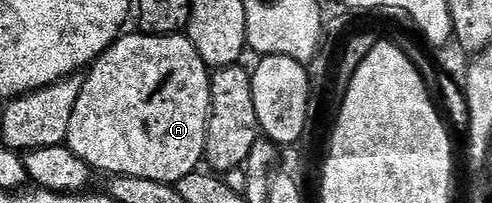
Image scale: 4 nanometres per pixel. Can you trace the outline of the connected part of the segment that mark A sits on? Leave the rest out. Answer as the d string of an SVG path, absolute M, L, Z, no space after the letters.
M122 34L108 49L101 54L97 62L88 68L85 75L83 93L79 93L79 101L75 101L75 113L71 113L71 129L67 129L67 145L94 172L106 171L106 176L130 175L131 177L147 177L147 181L172 183L174 185L183 177L202 166L205 158L205 134L209 124L209 106L211 105L211 71L205 66L203 57L195 53L195 45L191 45L188 34L176 35L137 35Z

